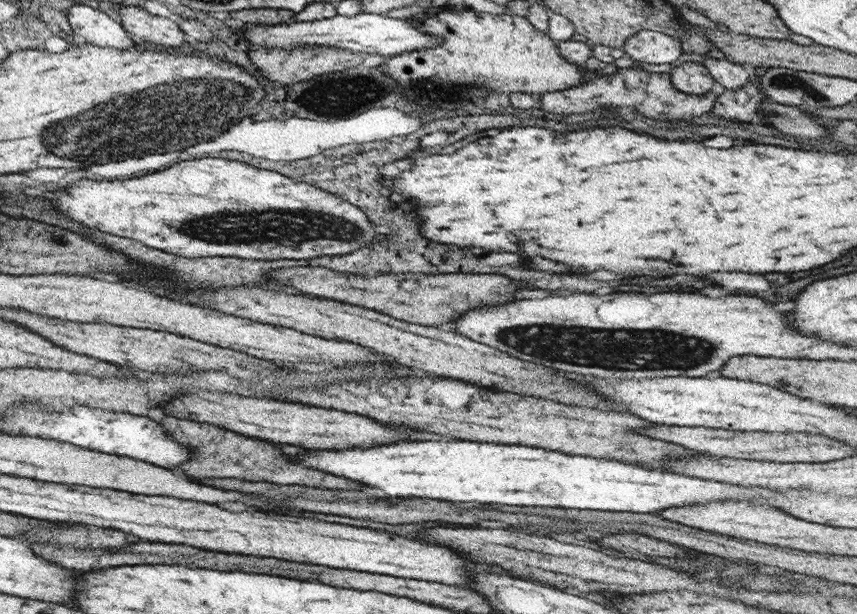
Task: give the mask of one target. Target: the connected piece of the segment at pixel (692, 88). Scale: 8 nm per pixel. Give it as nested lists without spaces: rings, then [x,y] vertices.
[[[680,60],[673,64],[670,81],[679,92],[697,96],[716,88],[709,71],[703,65],[688,60]]]

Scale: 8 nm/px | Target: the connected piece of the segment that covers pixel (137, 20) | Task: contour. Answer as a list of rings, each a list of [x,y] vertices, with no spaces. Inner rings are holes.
[[[133,6],[121,7],[117,14],[123,30],[133,34],[136,41],[146,41],[168,50],[181,48],[184,42],[181,27],[167,17],[150,16],[142,8]]]

